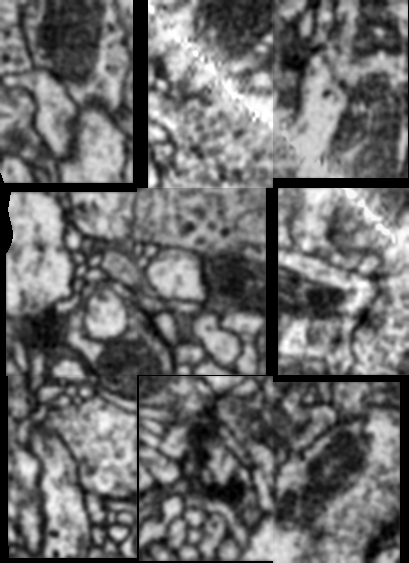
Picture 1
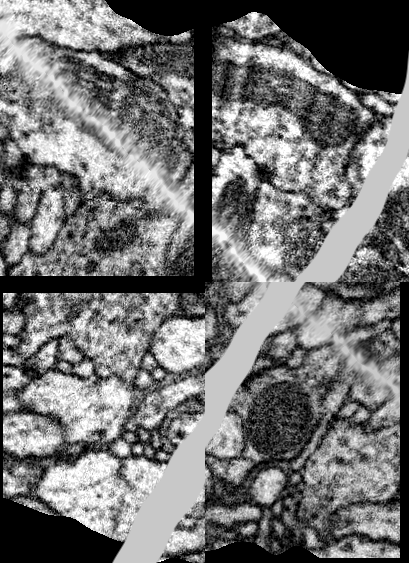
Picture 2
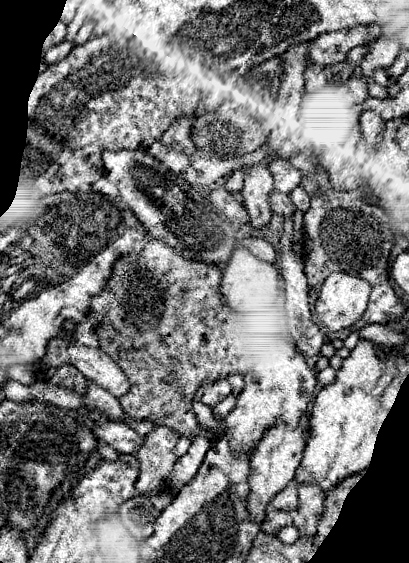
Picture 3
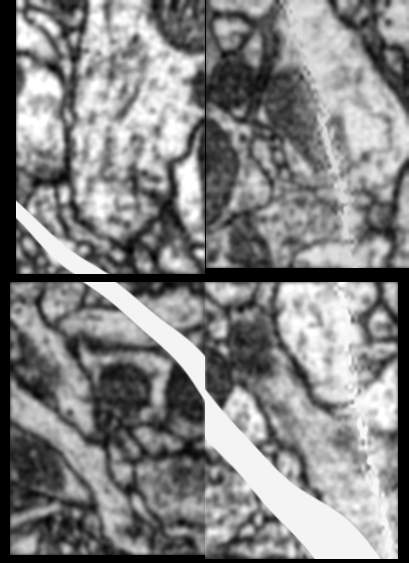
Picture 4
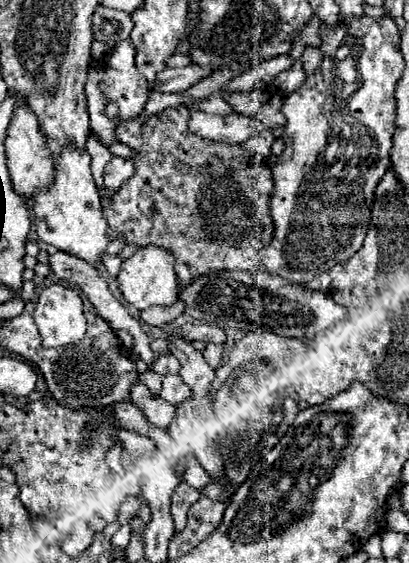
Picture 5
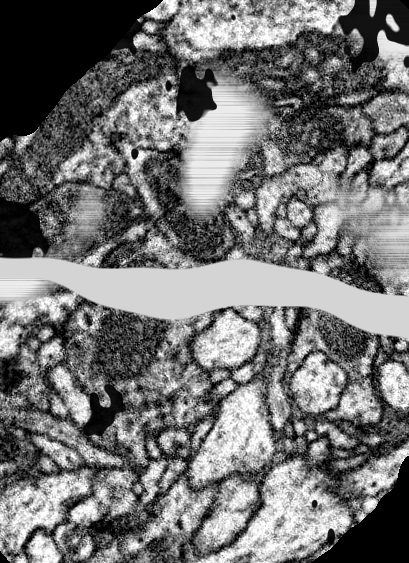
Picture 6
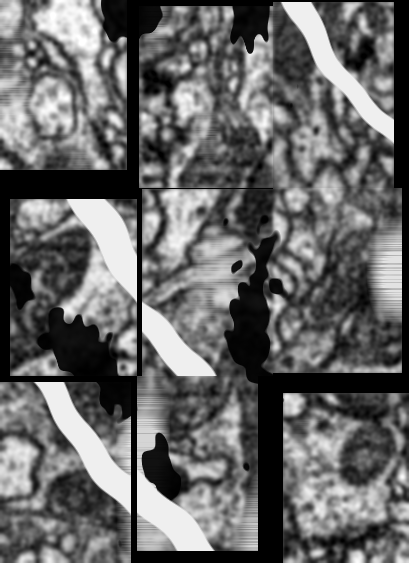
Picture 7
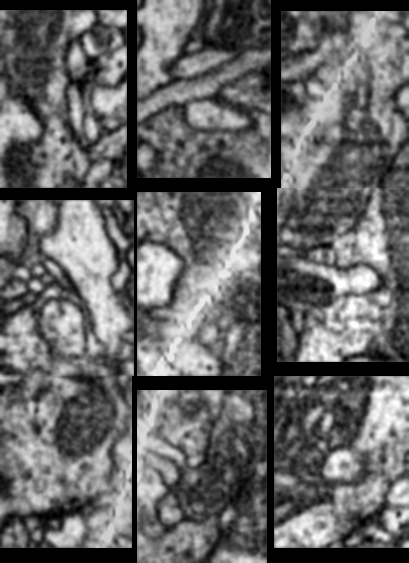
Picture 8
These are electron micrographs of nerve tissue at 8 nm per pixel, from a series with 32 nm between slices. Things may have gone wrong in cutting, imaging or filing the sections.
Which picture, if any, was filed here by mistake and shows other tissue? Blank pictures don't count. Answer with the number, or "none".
4

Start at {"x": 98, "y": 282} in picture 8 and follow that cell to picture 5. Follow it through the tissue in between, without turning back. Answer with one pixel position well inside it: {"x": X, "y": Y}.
{"x": 68, "y": 216}

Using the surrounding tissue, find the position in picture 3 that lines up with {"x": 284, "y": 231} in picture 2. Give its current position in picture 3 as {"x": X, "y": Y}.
{"x": 200, "y": 148}

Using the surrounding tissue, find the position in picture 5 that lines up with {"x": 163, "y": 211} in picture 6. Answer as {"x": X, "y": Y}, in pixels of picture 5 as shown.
{"x": 269, "y": 290}

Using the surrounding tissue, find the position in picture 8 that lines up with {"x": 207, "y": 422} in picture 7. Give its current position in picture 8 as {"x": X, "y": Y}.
{"x": 352, "y": 235}

